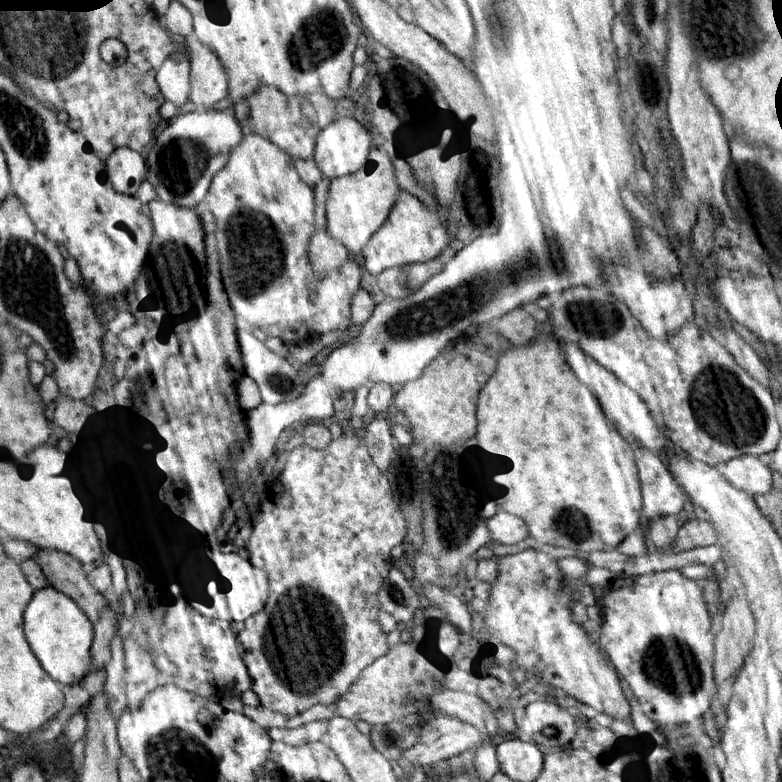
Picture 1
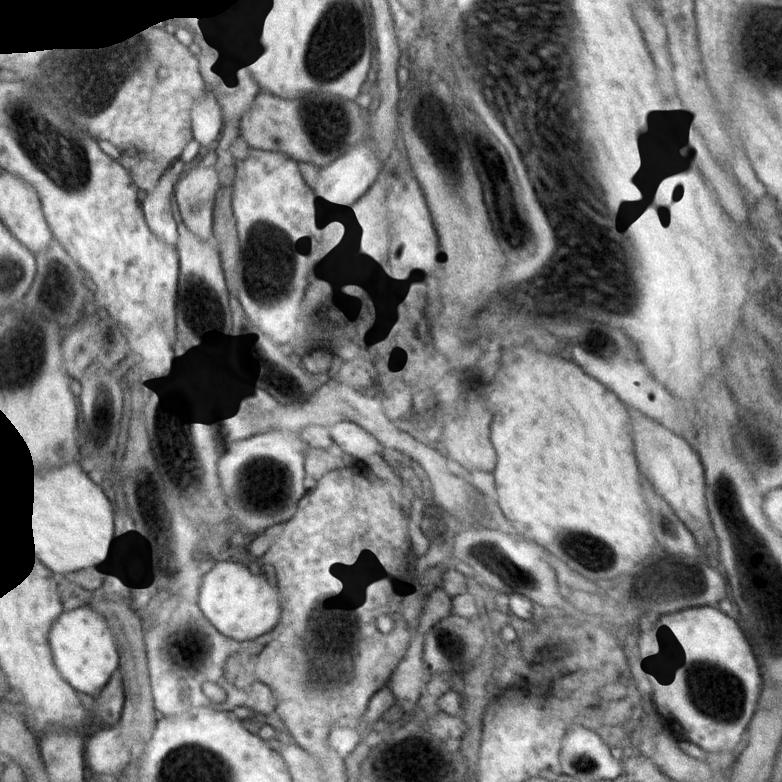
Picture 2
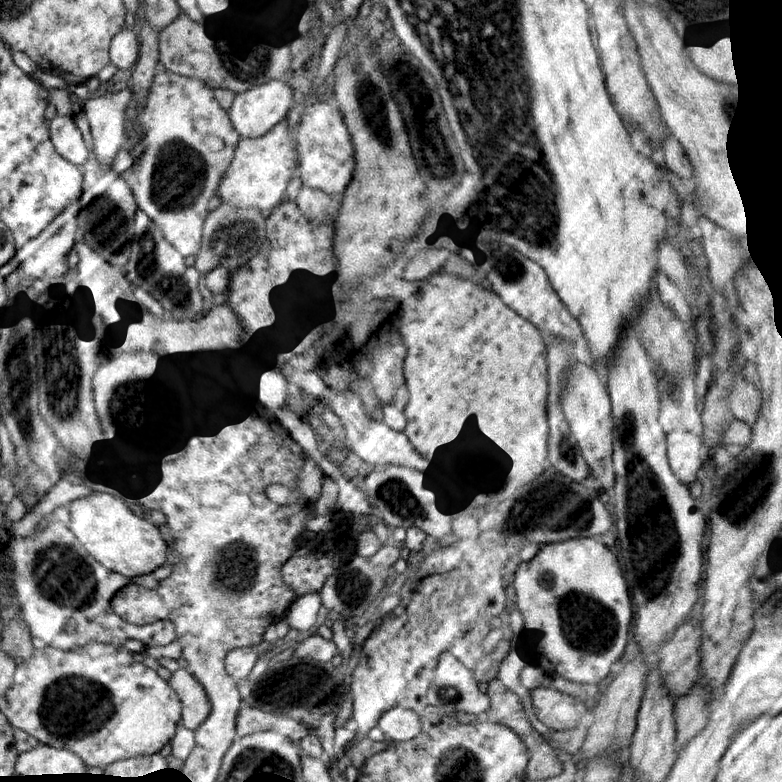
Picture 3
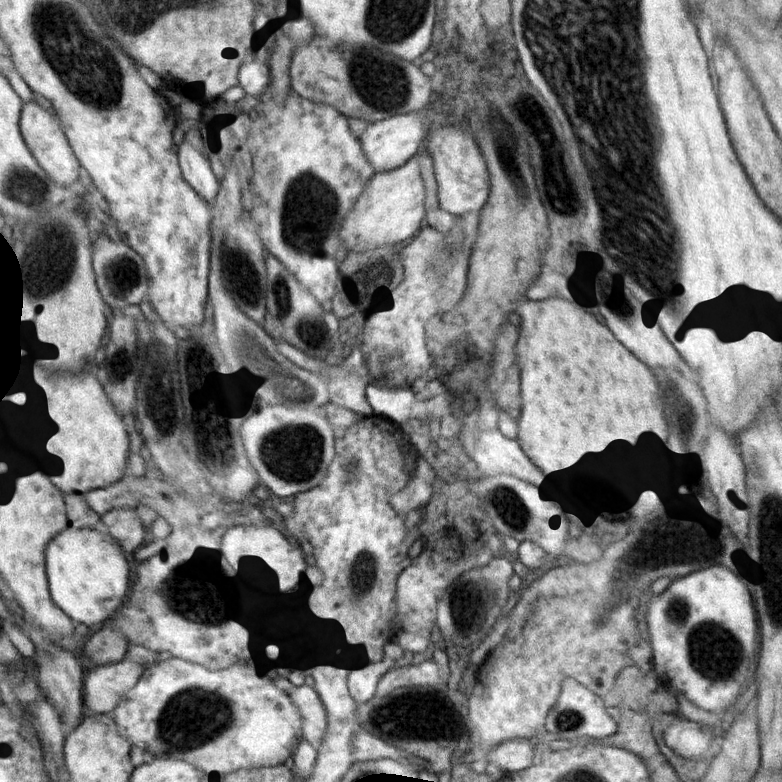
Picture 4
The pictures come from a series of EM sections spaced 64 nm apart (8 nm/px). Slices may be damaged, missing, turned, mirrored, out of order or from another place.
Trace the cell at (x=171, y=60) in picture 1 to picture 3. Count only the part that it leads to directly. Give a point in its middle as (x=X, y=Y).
(x=125, y=47)

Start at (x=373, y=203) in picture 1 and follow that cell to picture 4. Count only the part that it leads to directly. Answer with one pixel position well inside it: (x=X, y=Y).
(x=388, y=213)

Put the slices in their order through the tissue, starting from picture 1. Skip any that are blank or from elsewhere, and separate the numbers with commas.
1, 2, 3, 4

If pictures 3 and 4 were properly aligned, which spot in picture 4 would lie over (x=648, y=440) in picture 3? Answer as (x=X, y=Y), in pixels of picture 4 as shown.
(x=778, y=473)

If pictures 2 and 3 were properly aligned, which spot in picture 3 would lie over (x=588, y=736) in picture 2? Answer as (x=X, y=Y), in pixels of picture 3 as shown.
(x=456, y=669)

